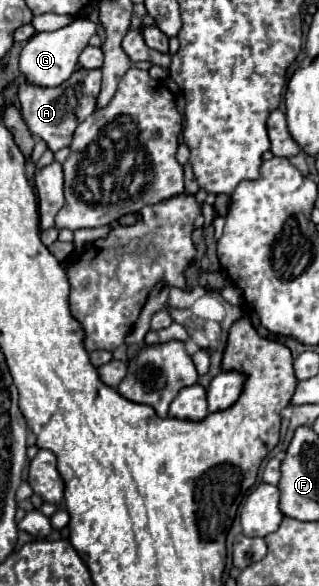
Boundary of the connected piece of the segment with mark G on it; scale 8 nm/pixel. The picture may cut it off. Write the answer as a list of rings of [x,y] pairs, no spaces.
[[[76,19],[72,25],[52,33],[36,33],[20,53],[20,73],[26,77],[28,83],[38,87],[62,85],[76,71],[78,57],[94,33],[96,33],[96,23],[92,23],[90,19]]]

